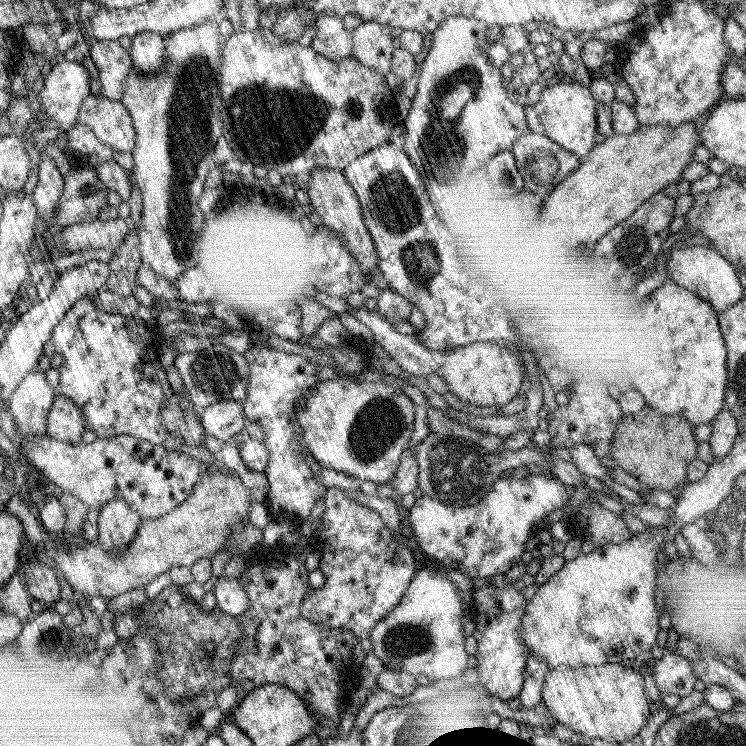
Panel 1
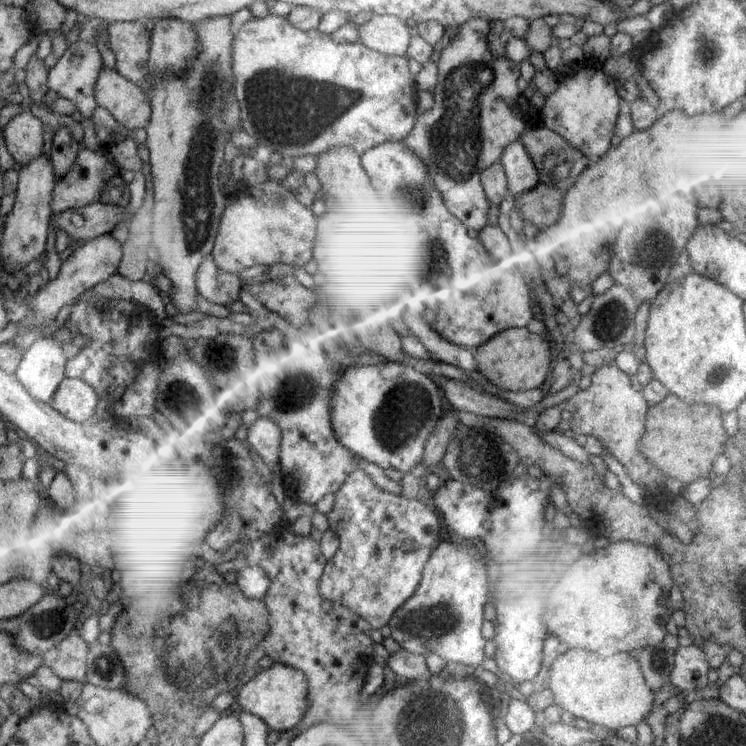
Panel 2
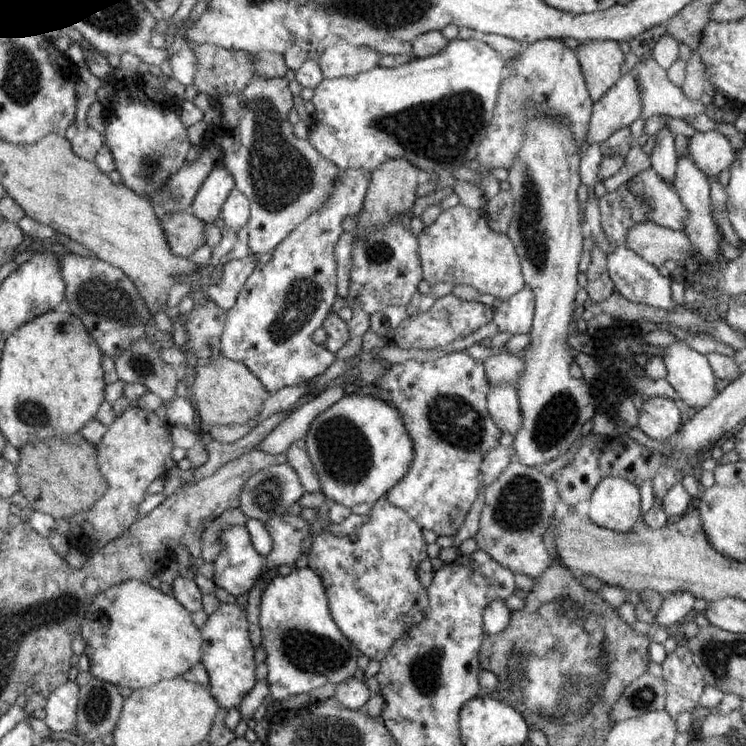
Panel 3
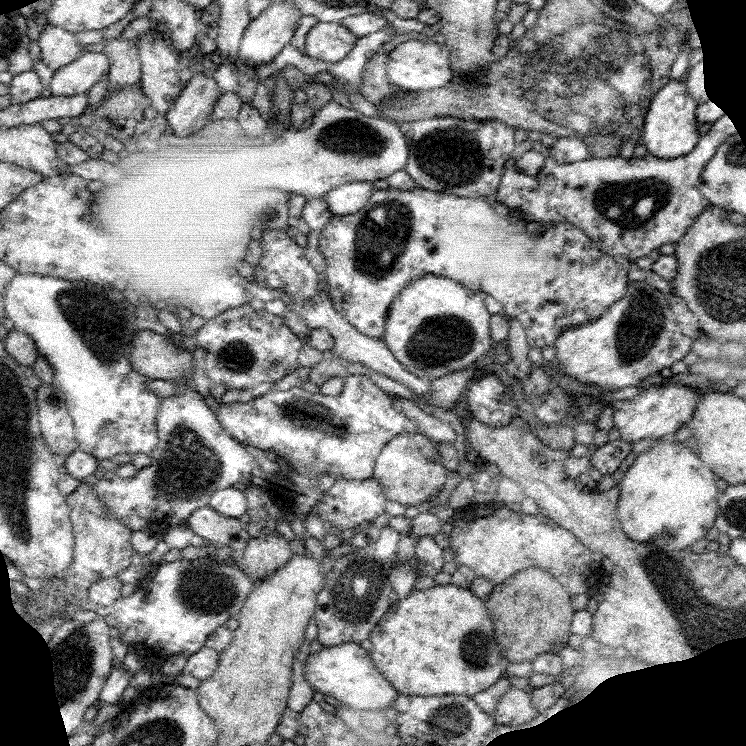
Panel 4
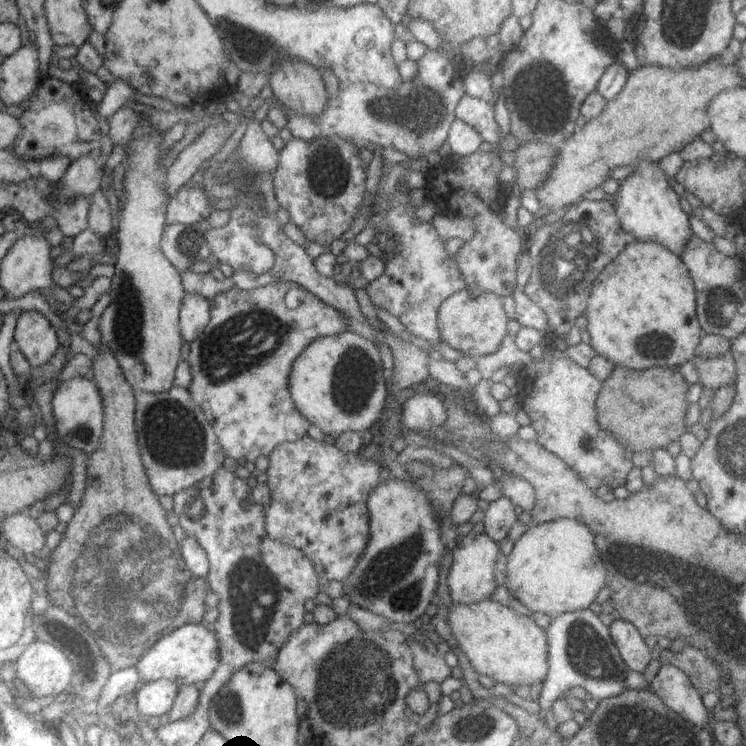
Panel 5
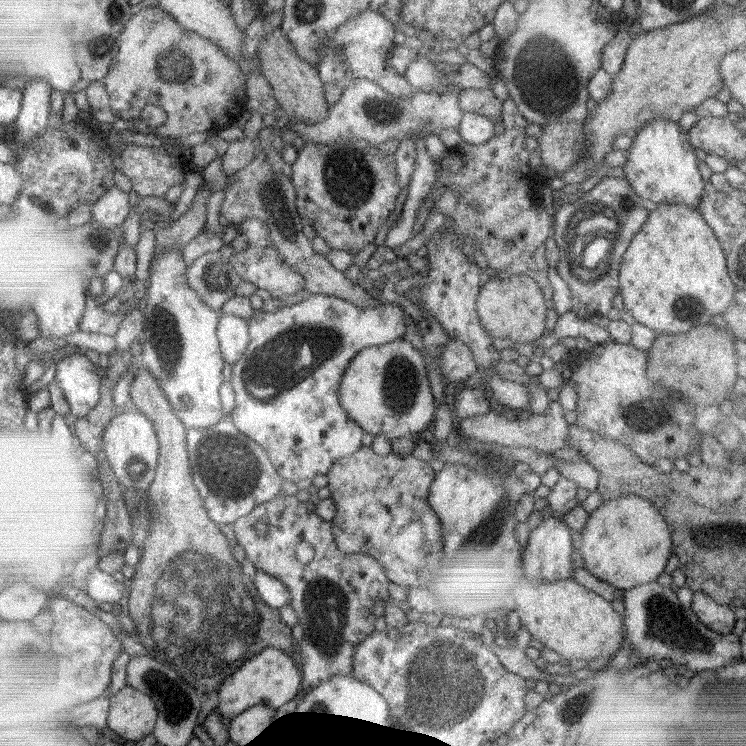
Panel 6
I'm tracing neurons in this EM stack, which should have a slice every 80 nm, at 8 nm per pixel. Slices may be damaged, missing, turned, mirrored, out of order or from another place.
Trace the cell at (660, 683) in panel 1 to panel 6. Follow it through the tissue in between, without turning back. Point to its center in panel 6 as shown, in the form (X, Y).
(721, 620)

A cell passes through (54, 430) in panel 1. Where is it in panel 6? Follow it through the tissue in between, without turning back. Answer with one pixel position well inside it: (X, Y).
(80, 382)

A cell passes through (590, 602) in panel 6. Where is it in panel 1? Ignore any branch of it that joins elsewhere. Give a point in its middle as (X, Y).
(610, 703)

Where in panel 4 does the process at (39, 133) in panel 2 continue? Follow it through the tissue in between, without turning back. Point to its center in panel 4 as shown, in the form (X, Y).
(59, 49)

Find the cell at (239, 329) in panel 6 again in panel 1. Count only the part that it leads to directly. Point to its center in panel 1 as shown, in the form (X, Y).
(225, 420)

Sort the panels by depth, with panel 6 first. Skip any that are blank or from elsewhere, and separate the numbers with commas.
6, 5, 4, 3, 2, 1

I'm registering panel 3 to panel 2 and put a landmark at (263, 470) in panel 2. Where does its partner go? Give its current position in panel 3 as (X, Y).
(489, 500)

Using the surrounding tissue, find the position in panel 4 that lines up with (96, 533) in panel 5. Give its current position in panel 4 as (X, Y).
(533, 61)

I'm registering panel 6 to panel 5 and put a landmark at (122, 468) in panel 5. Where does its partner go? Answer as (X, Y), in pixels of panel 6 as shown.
(181, 504)

